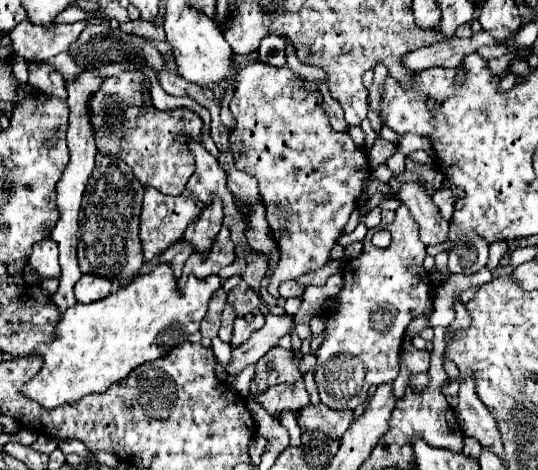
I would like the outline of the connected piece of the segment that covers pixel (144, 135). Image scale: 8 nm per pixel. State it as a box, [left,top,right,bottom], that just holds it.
[88,70,202,196]

